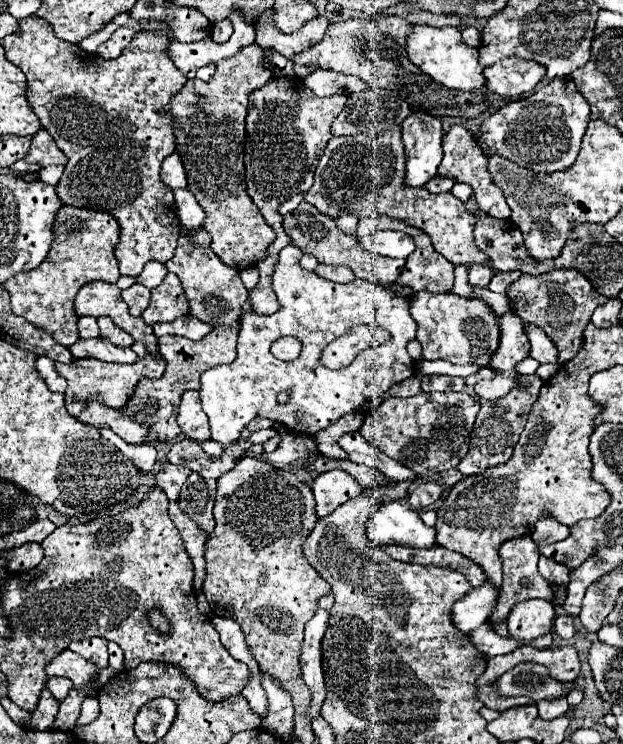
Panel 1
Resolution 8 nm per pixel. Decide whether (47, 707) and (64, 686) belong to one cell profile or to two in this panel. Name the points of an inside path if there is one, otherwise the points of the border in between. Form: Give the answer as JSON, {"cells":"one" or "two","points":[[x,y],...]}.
{"cells":"two","points":[[46,686],[48,687],[48,690],[51,691],[51,693],[55,696],[55,699],[57,699],[57,701],[59,702]]}

